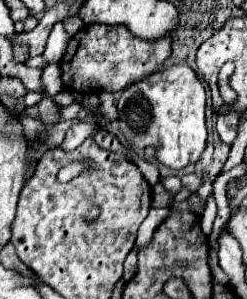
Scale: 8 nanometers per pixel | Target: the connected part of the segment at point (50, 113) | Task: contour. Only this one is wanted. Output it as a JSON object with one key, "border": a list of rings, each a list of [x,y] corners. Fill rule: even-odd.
{"border":[[[44,97],[40,105],[28,107],[24,113],[34,119],[40,119],[44,125],[54,125],[58,121],[58,107],[54,105],[54,101],[50,97]]]}

